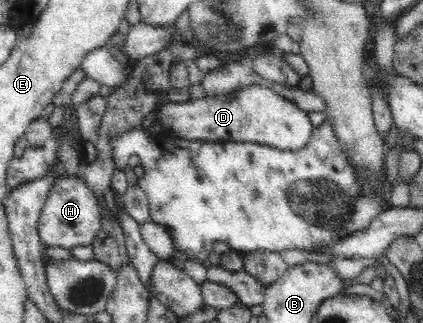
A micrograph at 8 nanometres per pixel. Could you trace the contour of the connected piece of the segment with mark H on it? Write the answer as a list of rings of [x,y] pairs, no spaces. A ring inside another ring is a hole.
[[[82,172],[80,175],[76,175],[76,177],[66,177],[65,174],[58,176],[56,181],[51,185],[38,221],[38,233],[42,243],[46,247],[60,247],[67,250],[74,249],[74,247],[80,247],[80,245],[91,246],[100,226],[101,213],[99,204],[97,203],[93,191],[90,191],[87,183],[84,183]]]

